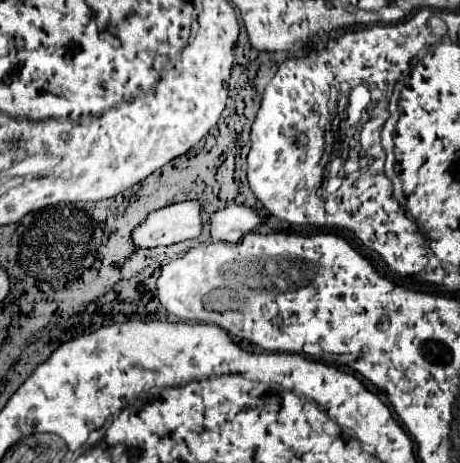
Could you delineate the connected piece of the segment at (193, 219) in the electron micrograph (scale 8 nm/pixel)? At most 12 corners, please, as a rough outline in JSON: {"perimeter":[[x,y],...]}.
{"perimeter":[[201,203],[153,211],[131,231],[135,249],[193,239]]}

